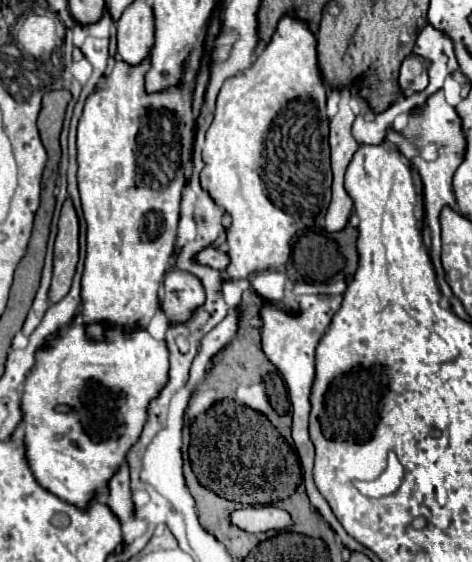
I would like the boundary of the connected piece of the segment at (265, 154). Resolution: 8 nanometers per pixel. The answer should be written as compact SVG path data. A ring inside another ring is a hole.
M282 17L278 23L276 33L272 35L272 41L266 45L266 49L258 55L256 63L252 69L248 69L242 75L230 77L216 99L216 111L214 111L214 119L212 125L206 131L206 145L202 151L202 161L204 161L204 169L200 173L200 185L202 189L214 199L214 203L218 207L222 207L232 223L226 229L226 243L228 243L228 257L230 263L224 269L226 277L234 283L248 279L252 273L256 271L264 271L264 269L278 269L280 265L284 265L290 259L290 239L298 229L306 229L308 225L318 227L322 223L322 217L326 213L326 207L330 203L330 185L332 185L332 171L330 171L330 149L328 149L328 119L326 119L326 87L322 85L318 67L316 67L316 39L314 35L308 31L308 27L302 21L296 21L292 17Z

